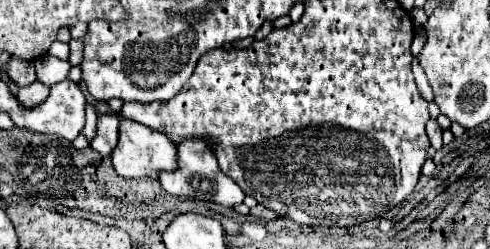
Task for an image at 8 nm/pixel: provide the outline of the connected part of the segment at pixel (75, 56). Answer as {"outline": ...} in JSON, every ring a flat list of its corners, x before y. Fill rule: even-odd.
{"outline":[[71,40,71,42,69,42,69,46,71,46,69,64,71,64,71,66,81,64,81,60,83,60,83,42,81,42,81,40]]}

